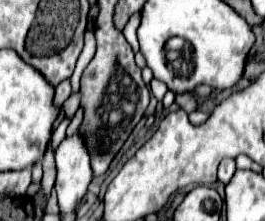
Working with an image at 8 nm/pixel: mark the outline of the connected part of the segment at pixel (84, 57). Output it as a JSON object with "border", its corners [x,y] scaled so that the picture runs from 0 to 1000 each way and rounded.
{"border":[[[332,131],[317,154],[313,226],[298,249],[279,326],[264,348],[272,421],[298,412],[306,344],[313,335],[317,312],[328,303],[328,294],[351,262],[358,231],[362,231],[362,181],[355,145]]]}

